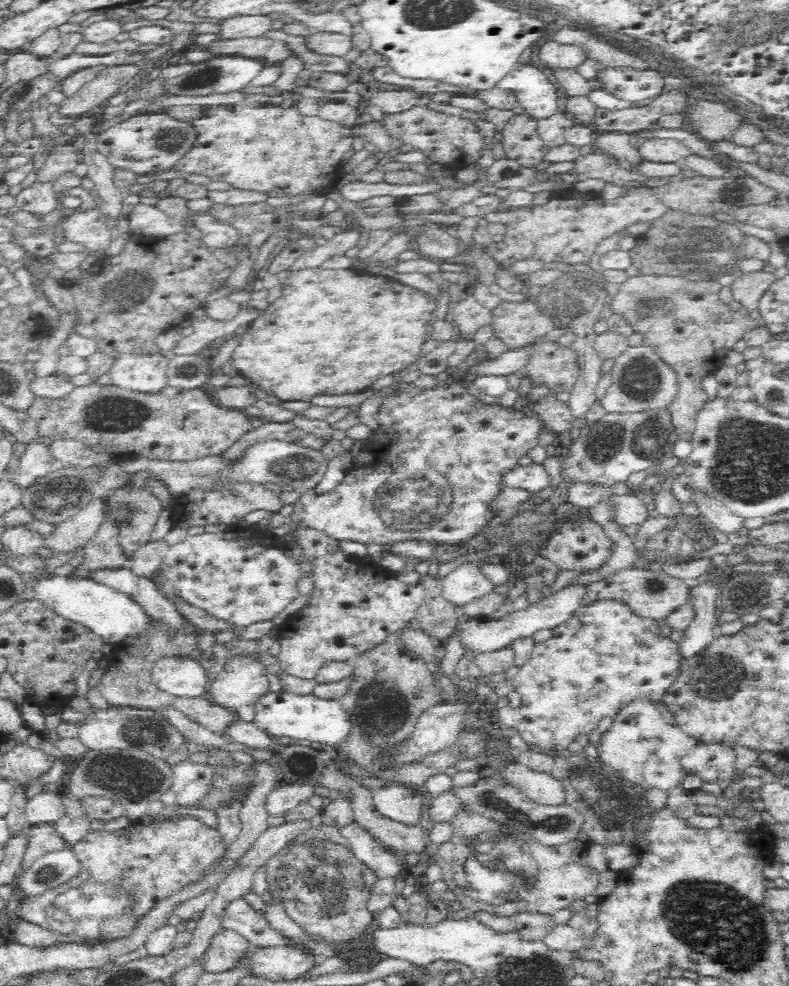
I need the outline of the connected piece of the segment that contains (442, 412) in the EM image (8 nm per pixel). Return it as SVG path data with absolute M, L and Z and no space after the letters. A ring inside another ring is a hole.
M410 382L400 384L396 392L388 392L383 399L382 404L377 405L375 412L376 426L372 430L371 437L365 441L360 448L358 455L353 458L353 463L346 476L340 484L337 484L332 490L318 492L318 489L308 489L300 498L293 502L294 512L299 516L299 520L306 527L320 529L327 532L328 536L338 541L354 541L369 544L394 545L405 541L425 541L433 545L445 545L456 548L456 546L465 546L465 543L478 534L488 522L496 519L502 510L495 508L496 498L504 490L506 481L504 476L514 470L519 465L519 460L528 454L534 446L538 446L540 433L545 430L543 424L525 410L517 411L514 407L504 407L498 403L490 405L482 400L472 396L467 392L467 386L464 383L457 382L451 386L446 385L443 388L426 390Z

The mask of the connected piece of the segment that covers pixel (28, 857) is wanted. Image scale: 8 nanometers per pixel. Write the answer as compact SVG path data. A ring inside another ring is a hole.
M31 824L25 835L25 851L22 866L28 870L34 860L55 850L64 849L60 835L56 832L55 825Z

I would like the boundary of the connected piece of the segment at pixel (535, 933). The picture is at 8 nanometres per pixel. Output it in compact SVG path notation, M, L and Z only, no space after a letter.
M526 910L508 916L477 911L475 919L498 934L515 932L518 936L517 940L526 942L542 940L555 927L550 915Z

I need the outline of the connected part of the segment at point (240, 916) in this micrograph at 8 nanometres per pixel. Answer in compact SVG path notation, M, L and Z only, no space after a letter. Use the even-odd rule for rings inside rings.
M243 896L230 899L228 904L223 906L219 914L219 921L223 931L235 930L242 936L248 937L252 946L267 947L281 945L282 943L292 943L294 945L291 940L278 936L269 927L267 919L254 911Z

